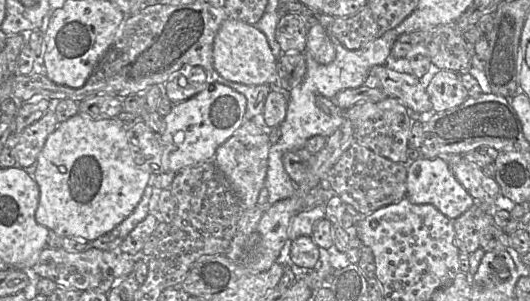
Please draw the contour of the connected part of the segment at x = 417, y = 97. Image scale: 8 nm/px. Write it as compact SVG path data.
M375 66L369 70L365 84L382 88L387 96L403 102L409 110L420 116L432 112L432 103L421 79L411 72L397 72L385 66Z

